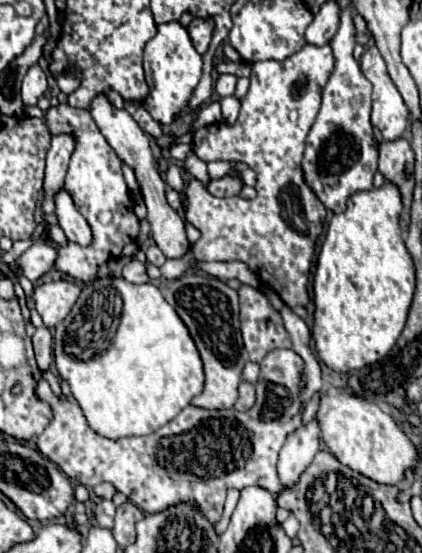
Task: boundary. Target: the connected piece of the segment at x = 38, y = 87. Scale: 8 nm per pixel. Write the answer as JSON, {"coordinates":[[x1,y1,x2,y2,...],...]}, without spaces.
{"coordinates":[[35,64,35,66,29,68,29,72,27,72,25,78,23,78,23,88,21,88,23,102,25,102,27,106,37,104,39,96,43,96,45,90,47,90,47,78,45,78,45,72,41,70,39,64]]}

